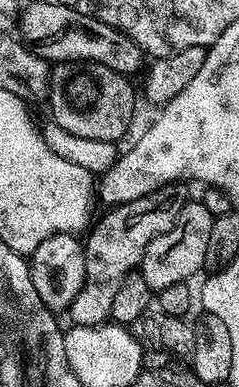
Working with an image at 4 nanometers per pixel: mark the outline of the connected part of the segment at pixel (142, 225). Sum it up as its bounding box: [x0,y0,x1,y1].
[69,182,189,326]

